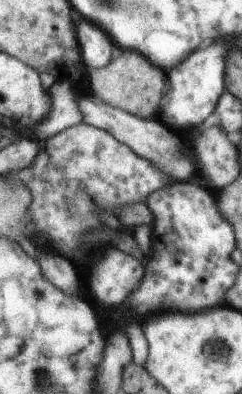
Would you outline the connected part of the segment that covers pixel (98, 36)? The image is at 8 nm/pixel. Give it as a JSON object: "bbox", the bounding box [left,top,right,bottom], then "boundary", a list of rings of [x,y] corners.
{"bbox":[77,18,113,69],"boundary":[[[83,18],[77,26],[77,34],[80,36],[83,60],[87,62],[87,66],[98,69],[109,64],[109,60],[113,58],[113,42],[101,26]]]}

